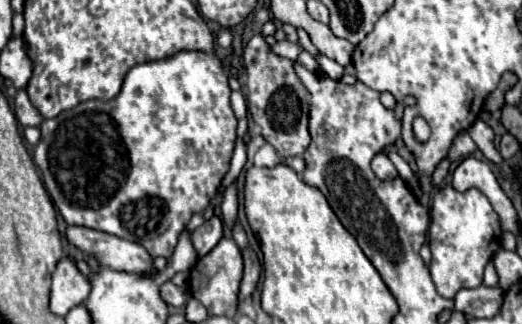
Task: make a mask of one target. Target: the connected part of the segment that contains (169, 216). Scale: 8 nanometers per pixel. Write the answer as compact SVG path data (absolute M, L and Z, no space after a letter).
M183 50L163 60L133 66L113 100L89 100L51 120L43 120L41 140L33 158L65 222L139 242L151 256L169 260L179 234L193 214L205 212L229 170L237 128L229 94L231 88L221 60L213 52Z

